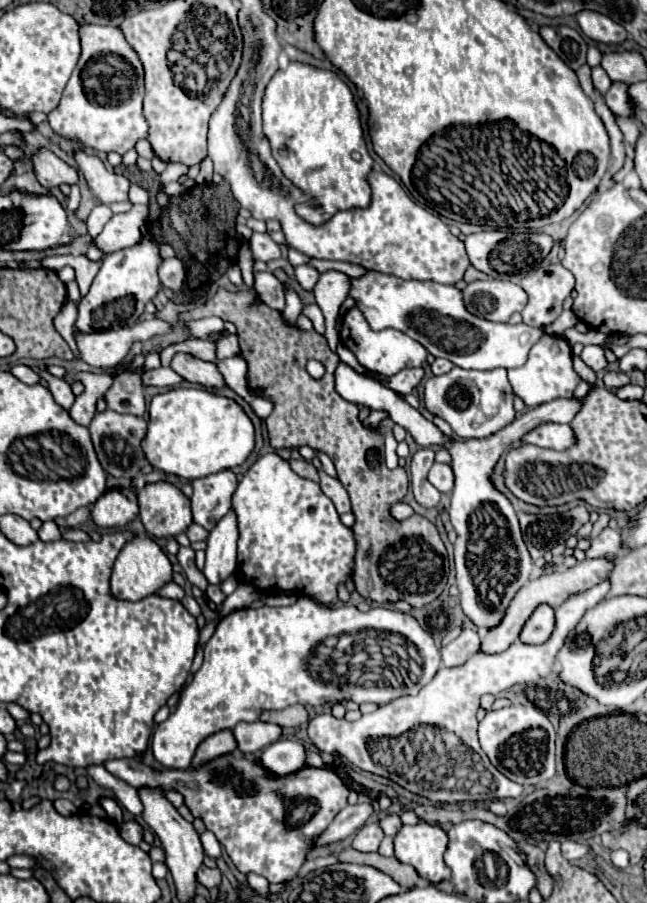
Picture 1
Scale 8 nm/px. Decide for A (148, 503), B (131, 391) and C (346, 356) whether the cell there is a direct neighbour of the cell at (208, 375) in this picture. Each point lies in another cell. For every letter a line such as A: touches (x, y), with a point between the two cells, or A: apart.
A: apart
B: apart
C: apart

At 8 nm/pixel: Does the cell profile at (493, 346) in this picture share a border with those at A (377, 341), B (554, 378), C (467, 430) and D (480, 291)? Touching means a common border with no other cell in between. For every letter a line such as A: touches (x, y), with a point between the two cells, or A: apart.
A: touches (397, 329)
B: touches (528, 353)
C: touches (480, 369)
D: touches (479, 316)

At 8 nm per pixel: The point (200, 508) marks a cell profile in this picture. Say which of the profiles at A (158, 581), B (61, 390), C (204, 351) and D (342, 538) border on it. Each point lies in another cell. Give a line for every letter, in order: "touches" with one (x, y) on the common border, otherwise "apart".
A: apart
B: apart
C: apart
D: touches (232, 496)

